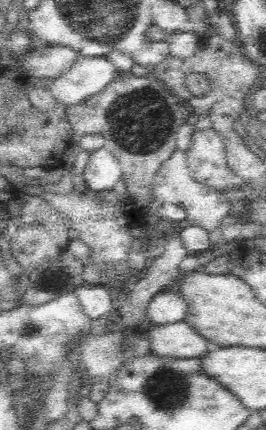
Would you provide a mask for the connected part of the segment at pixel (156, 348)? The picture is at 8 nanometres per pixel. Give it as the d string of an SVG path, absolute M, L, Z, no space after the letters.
M186 322L150 326L144 338L150 340L150 354L160 358L202 358L212 346Z

